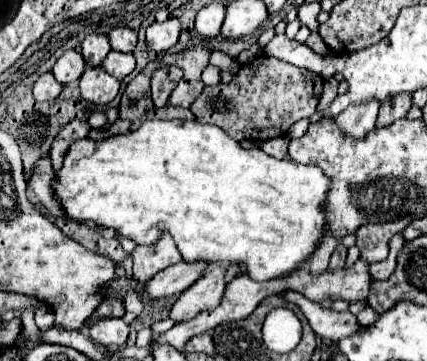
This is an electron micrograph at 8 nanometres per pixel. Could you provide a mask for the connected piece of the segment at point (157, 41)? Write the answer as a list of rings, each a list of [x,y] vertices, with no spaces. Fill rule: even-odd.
[[[168,18],[162,24],[154,22],[152,26],[146,28],[146,46],[152,52],[166,52],[178,42],[178,36],[180,36],[178,18]]]

